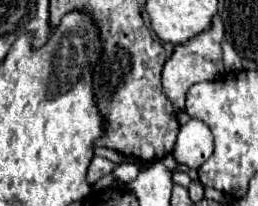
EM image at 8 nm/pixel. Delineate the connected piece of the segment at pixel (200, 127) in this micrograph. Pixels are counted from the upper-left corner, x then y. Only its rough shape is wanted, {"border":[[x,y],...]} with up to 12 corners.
{"border":[[202,120],[178,132],[174,158],[200,168],[212,156],[212,132]]}

